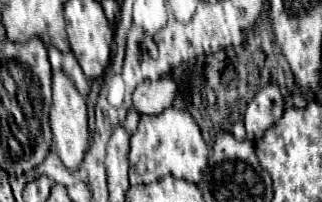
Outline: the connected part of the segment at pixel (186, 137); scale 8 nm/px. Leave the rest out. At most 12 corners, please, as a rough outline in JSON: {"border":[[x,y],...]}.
{"border":[[189,112],[141,116],[129,186],[199,184],[209,147]]}

